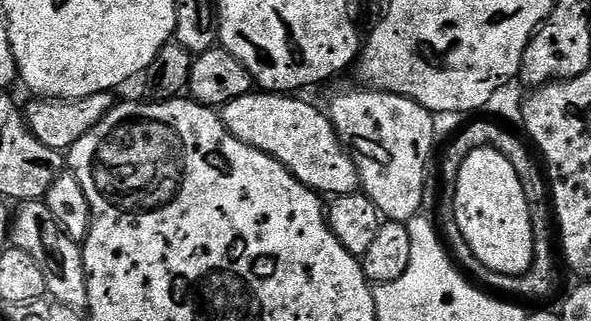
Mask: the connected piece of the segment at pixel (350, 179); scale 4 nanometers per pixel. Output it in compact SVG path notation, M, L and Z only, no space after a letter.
M252 91L241 95L241 99L233 99L227 105L222 106L221 120L224 127L234 137L241 139L241 143L277 159L277 163L281 163L297 180L305 183L305 187L315 190L316 193L320 195L331 193L332 198L337 198L356 192L360 188L359 172L353 159L339 141L339 136L336 135L335 128L331 125L330 116L324 110L322 113L317 106L310 105L307 101L298 101L297 98L298 96L295 95L270 91Z

